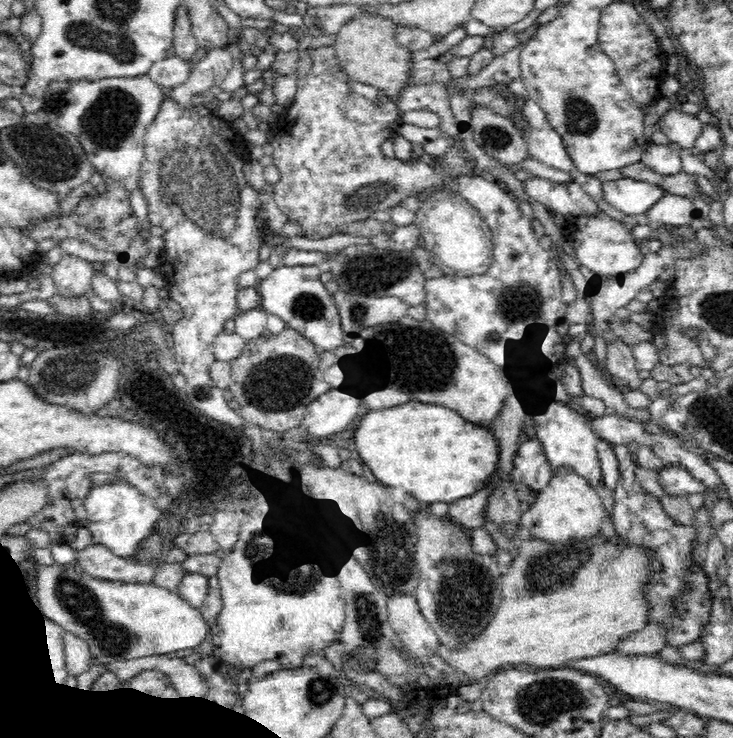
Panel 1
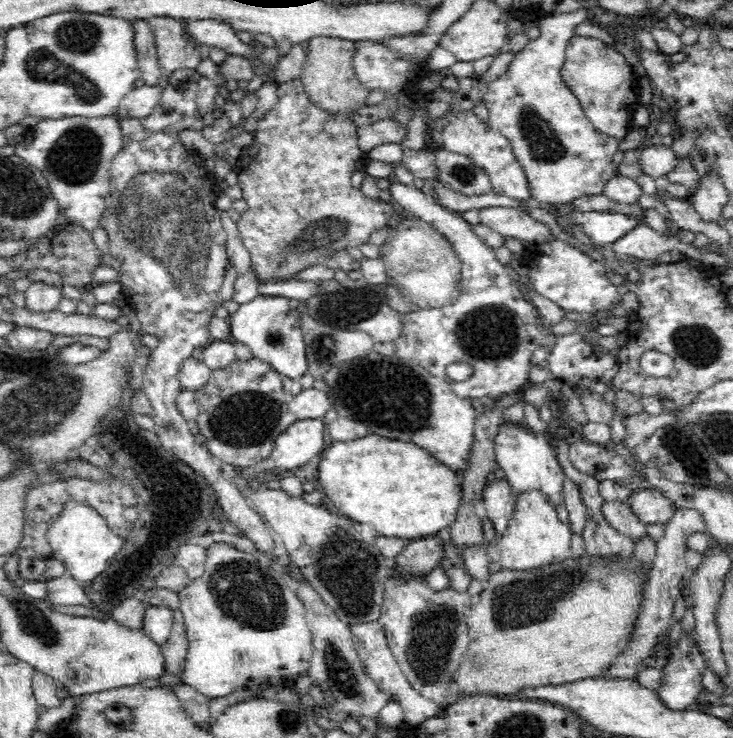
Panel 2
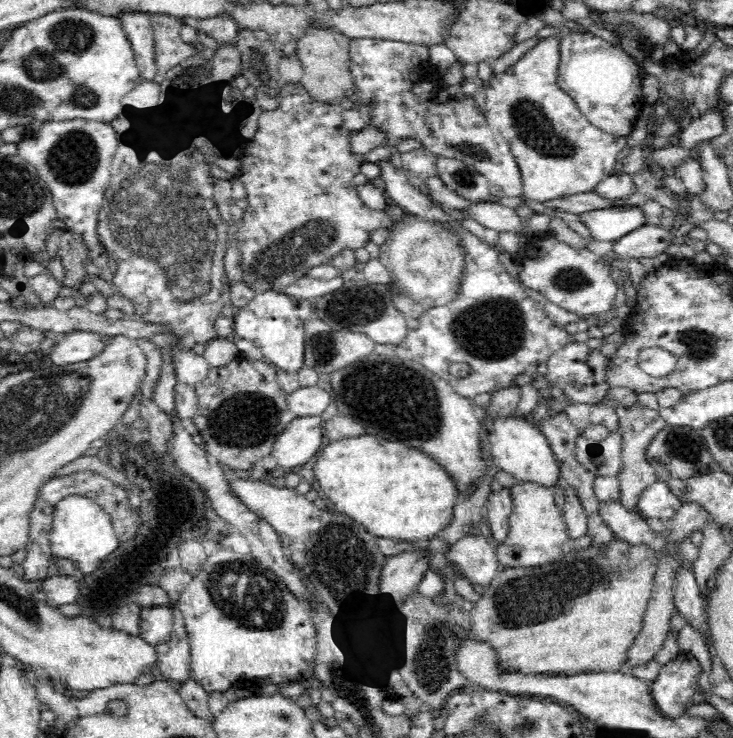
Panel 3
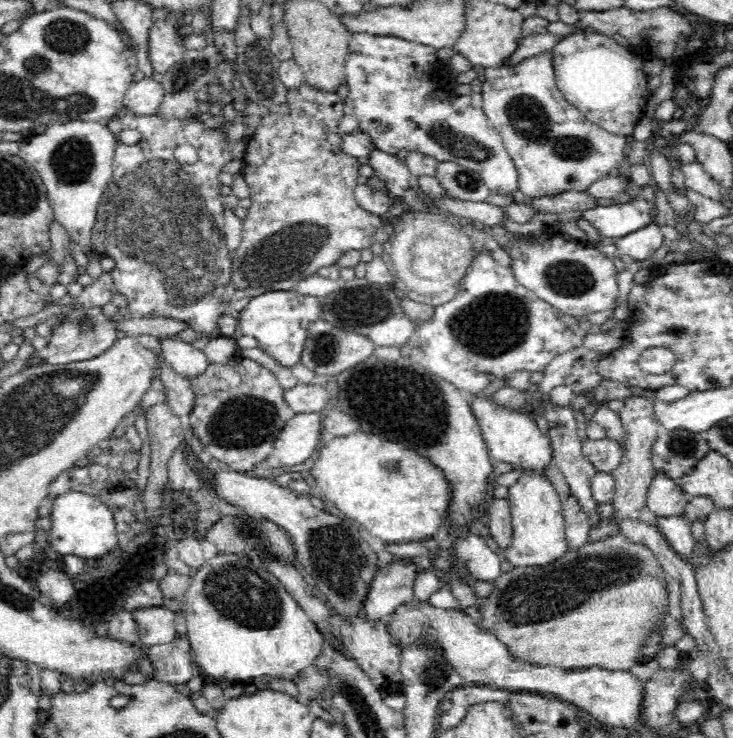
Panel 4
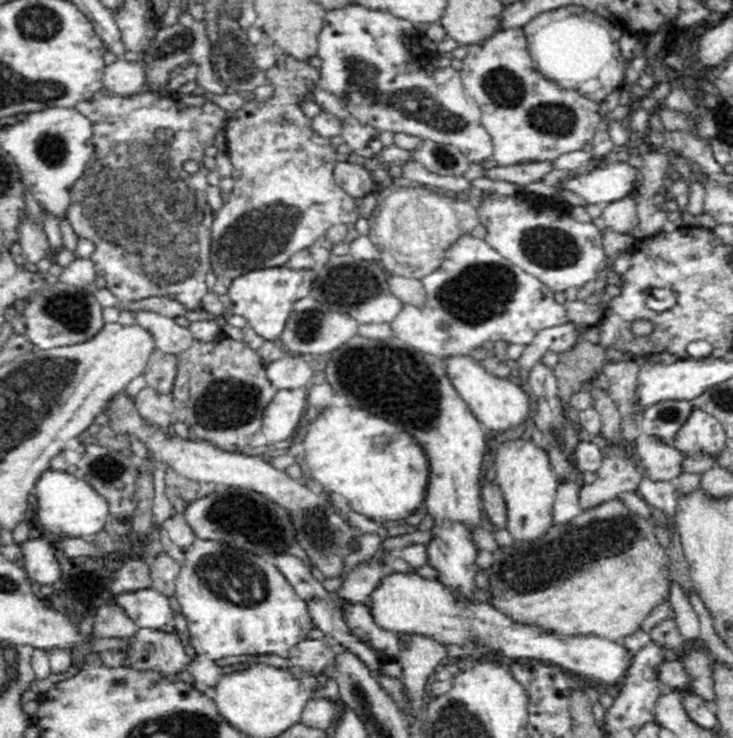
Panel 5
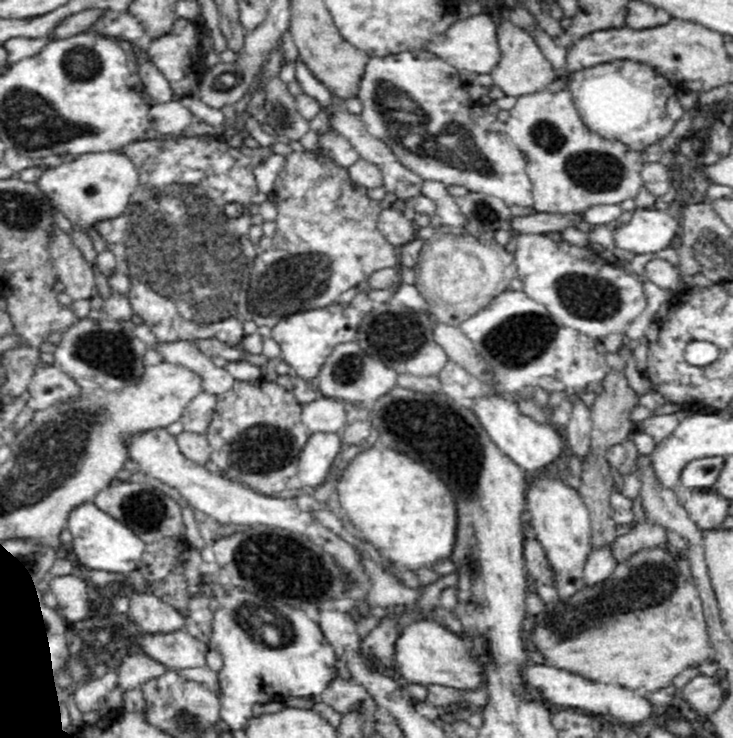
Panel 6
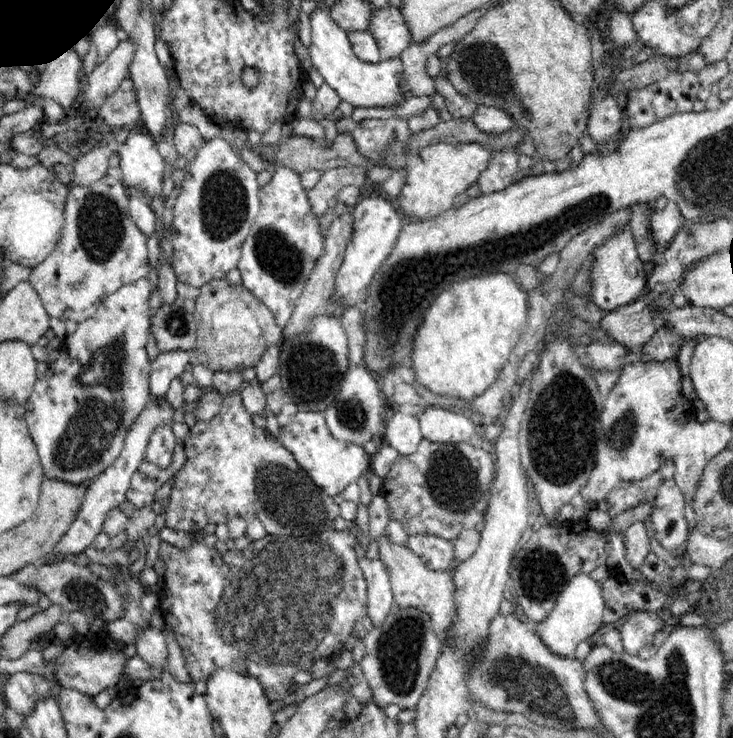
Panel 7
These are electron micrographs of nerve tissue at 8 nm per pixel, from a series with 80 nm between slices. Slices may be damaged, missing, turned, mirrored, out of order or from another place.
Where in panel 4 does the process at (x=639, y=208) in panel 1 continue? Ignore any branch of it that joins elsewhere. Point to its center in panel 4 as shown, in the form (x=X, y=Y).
(x=617, y=222)

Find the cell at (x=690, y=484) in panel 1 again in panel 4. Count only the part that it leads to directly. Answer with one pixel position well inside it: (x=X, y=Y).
(x=665, y=498)

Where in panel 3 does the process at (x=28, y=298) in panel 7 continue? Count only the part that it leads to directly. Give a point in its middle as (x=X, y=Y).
(x=485, y=30)

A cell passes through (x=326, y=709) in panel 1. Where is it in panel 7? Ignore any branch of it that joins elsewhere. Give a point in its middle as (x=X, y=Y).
(x=724, y=376)

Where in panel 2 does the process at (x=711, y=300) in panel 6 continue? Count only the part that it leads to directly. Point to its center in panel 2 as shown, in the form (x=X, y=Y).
(x=683, y=311)

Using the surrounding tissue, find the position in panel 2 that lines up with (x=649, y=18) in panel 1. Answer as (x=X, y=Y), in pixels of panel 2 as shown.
(x=615, y=51)

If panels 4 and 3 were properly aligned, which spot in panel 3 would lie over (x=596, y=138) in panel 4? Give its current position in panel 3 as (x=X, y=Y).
(x=596, y=138)

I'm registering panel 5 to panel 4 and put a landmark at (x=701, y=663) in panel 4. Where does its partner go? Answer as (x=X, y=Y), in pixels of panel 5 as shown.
(x=694, y=630)

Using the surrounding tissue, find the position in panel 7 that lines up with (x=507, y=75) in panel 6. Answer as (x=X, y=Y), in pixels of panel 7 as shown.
(x=29, y=335)

